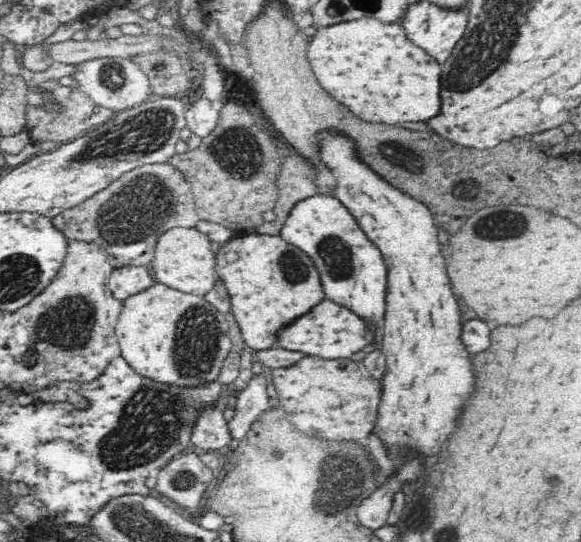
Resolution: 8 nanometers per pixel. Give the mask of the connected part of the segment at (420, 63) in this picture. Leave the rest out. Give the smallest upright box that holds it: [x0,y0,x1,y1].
[307,18,442,122]

